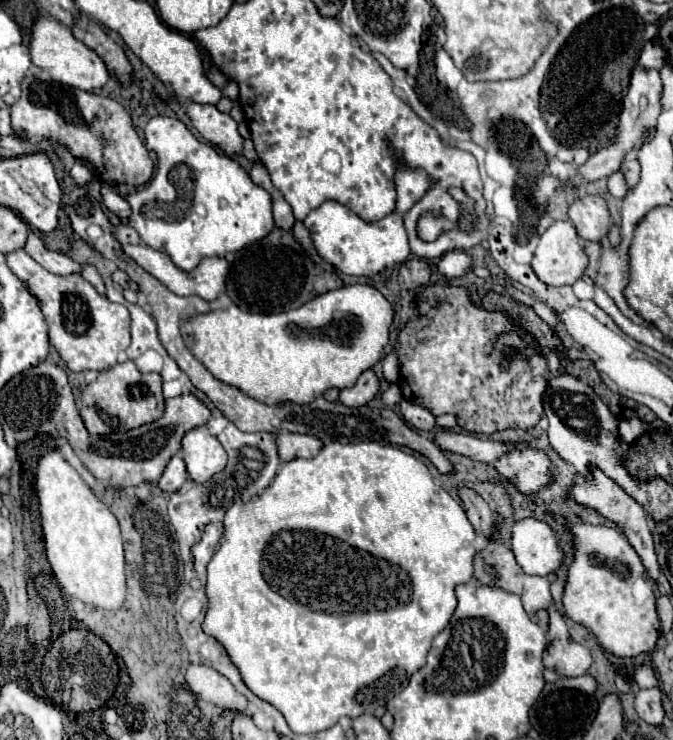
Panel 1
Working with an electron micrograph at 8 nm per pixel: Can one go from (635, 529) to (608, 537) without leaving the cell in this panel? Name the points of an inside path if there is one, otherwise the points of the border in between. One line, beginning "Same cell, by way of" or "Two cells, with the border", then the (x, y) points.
Two cells, with the border (618, 528), (625, 533), (628, 542), (630, 542), (632, 548), (636, 550), (638, 556), (642, 559), (647, 575), (655, 583)

